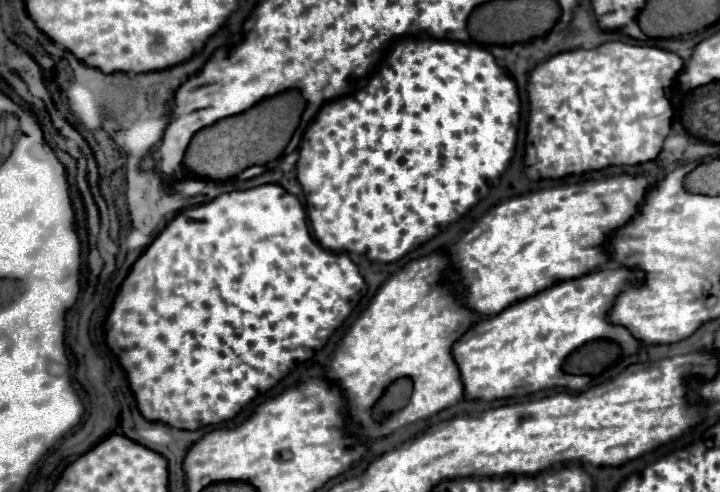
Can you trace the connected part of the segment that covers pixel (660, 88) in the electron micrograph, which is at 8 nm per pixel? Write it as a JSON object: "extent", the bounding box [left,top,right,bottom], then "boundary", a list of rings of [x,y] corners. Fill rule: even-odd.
{"extent":[525,42,683,180],"boundary":[[[607,42],[593,50],[571,50],[551,56],[535,66],[529,76],[529,122],[525,148],[525,174],[531,180],[579,176],[607,166],[635,166],[655,160],[671,128],[671,104],[665,88],[675,82],[683,60],[653,46]]]}

